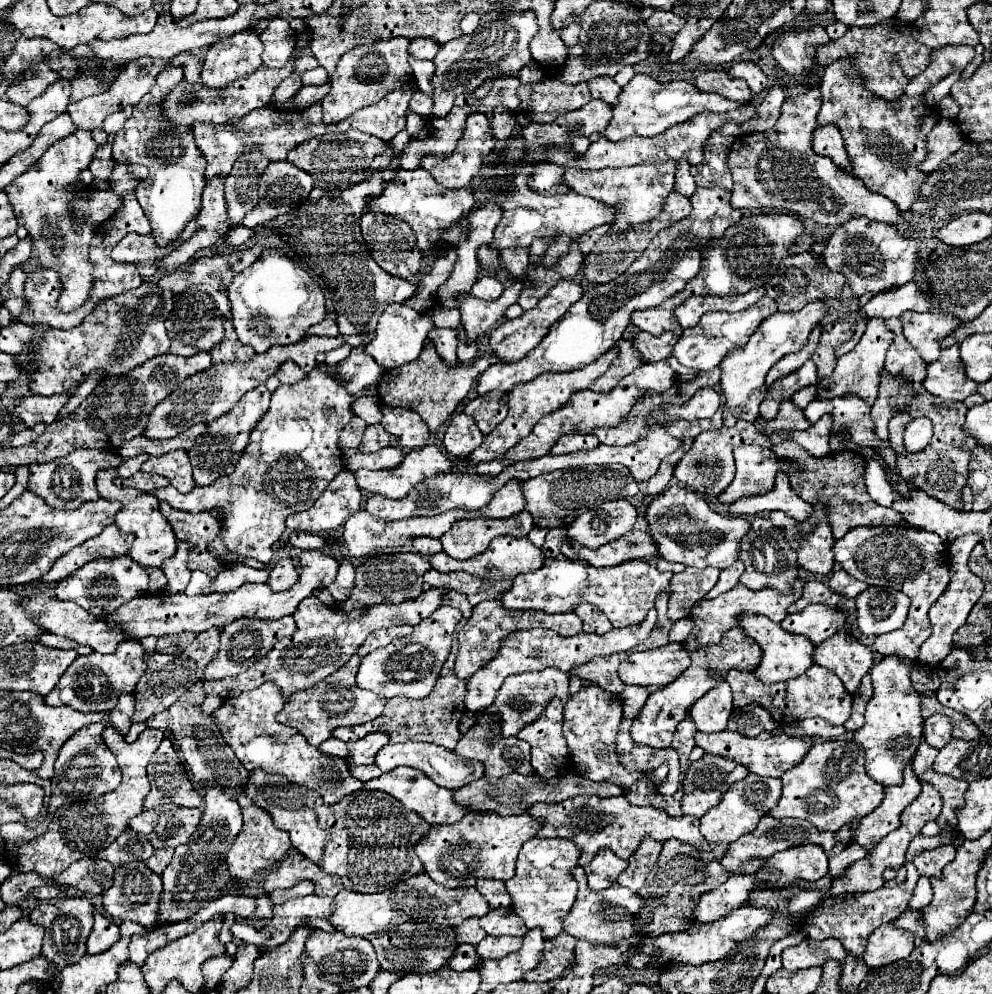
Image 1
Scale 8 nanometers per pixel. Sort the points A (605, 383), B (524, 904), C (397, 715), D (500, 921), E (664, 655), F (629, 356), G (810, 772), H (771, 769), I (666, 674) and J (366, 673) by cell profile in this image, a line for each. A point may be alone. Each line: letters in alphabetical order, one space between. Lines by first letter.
A F
B
C
D
E I
G
H
J

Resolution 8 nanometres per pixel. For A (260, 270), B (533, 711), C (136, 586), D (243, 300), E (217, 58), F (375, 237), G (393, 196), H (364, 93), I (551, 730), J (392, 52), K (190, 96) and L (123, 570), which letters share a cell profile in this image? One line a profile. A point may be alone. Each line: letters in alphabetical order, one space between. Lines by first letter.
A D
B
C L
E
F
G
H J
I
K

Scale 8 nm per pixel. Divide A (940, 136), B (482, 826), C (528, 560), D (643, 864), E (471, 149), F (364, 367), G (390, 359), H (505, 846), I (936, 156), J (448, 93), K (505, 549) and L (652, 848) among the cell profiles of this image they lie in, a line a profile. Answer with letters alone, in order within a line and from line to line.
A I
B H
C K
D L
E
F
G
J

